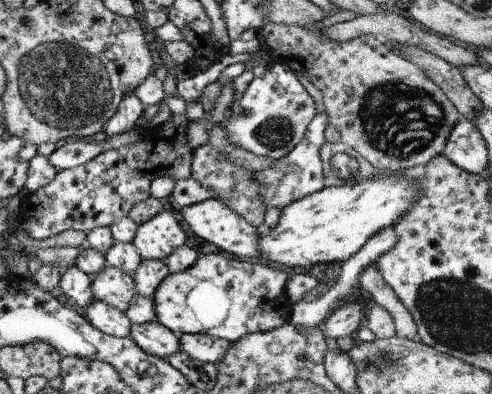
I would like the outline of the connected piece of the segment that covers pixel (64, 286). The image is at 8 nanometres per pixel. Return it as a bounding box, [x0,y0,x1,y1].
[58,266,92,309]

